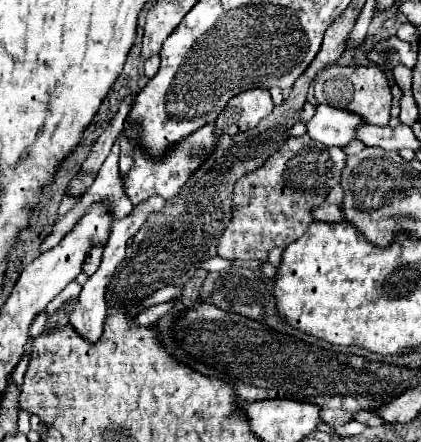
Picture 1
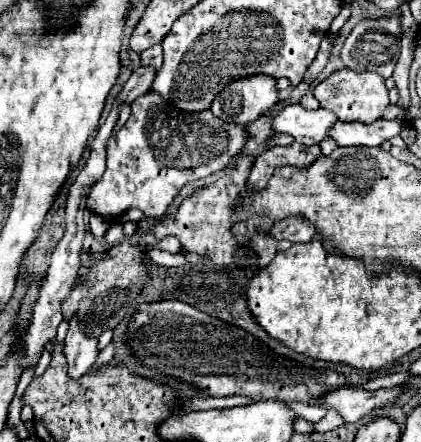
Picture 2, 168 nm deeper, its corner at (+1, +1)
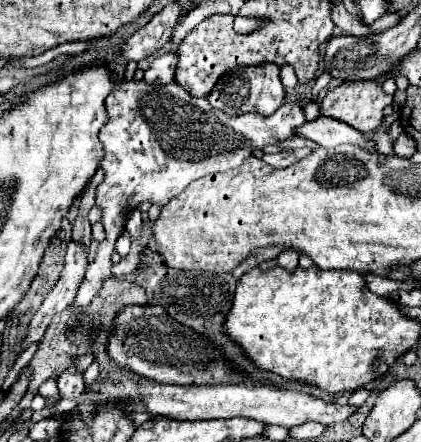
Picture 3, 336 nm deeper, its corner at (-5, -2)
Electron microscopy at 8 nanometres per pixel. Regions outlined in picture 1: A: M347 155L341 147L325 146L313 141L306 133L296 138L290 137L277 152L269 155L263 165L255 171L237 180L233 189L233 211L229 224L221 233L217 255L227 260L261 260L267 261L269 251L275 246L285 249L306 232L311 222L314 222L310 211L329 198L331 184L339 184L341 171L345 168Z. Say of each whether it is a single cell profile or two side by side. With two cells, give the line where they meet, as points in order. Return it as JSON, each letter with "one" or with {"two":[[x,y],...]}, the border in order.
{"A":"one"}

